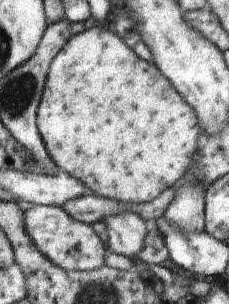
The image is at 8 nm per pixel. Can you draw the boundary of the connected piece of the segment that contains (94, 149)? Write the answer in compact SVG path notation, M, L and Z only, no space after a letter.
M99 24L74 36L55 58L38 124L54 162L85 182L92 193L129 204L149 204L167 188L179 184L190 171L197 140L204 140L197 118L154 62L143 60L113 29Z

